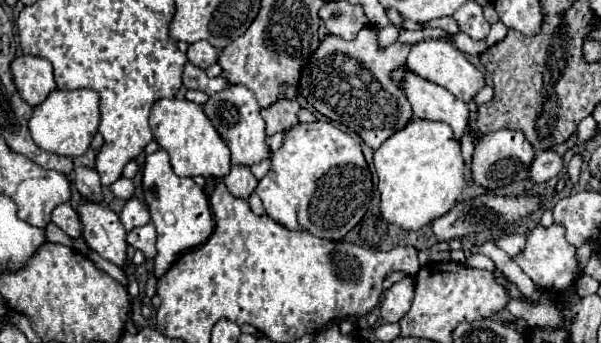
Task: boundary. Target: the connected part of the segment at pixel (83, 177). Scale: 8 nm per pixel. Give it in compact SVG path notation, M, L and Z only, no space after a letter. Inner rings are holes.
M84 166L76 168L74 170L74 186L90 202L102 202L104 200L100 176L98 176L96 170L90 170L90 168L84 168Z

